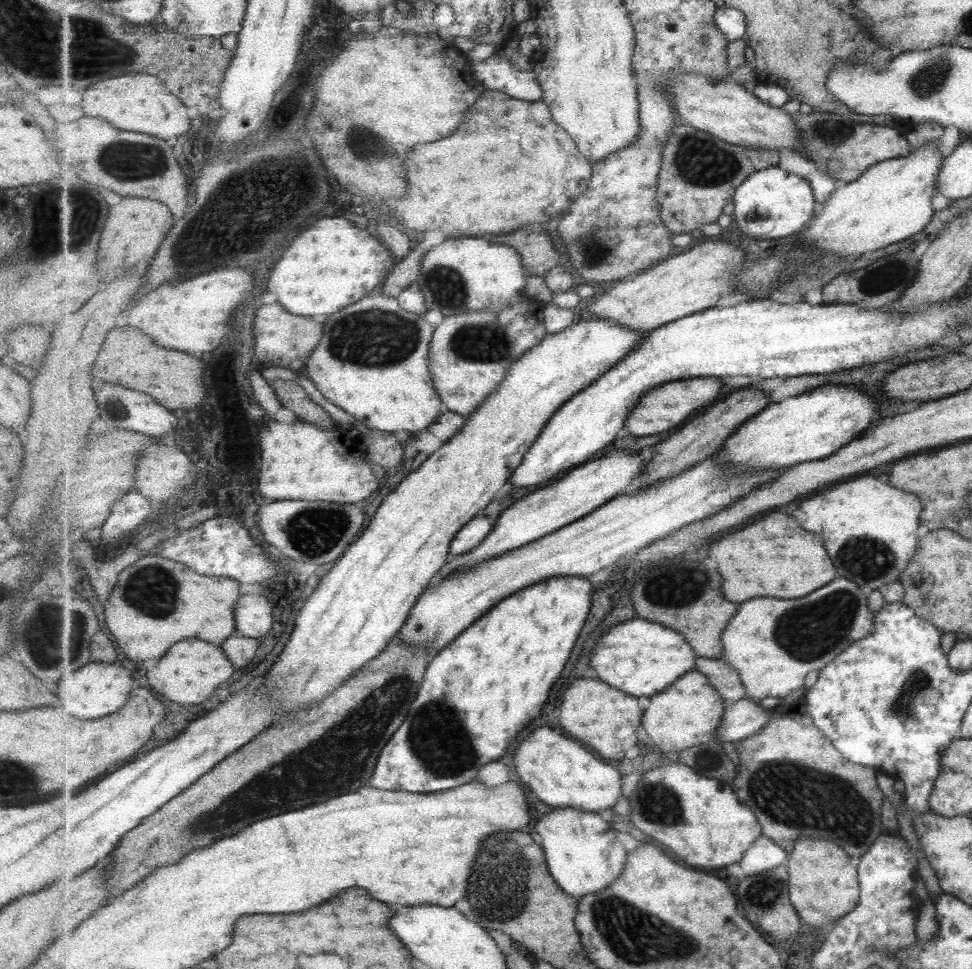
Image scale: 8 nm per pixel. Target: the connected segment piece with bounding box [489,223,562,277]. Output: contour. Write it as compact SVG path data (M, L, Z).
M532 223L509 234L491 235L489 240L519 250L527 276L544 277L551 268L562 265L559 263L561 256L553 247L551 237L553 235L546 227Z

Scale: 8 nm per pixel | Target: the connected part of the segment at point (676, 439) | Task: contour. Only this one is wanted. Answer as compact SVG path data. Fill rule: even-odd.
M751 386L741 389L731 388L718 402L707 408L706 413L694 418L682 429L654 446L655 455L648 460L644 468L644 474L633 487L638 490L657 486L659 482L665 482L686 470L691 470L700 462L703 462L717 454L727 440L736 430L748 421L752 416L759 414L769 402L768 394L754 389Z

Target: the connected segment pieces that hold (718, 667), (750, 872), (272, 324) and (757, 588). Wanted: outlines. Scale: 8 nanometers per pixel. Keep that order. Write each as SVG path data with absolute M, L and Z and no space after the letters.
M698 657L696 664L695 670L708 676L712 685L728 703L748 697L748 690L742 681L741 674L724 659Z
M761 836L753 844L753 848L745 854L741 866L745 870L745 876L757 876L761 872L775 870L787 864L787 860L789 860L789 854L781 848L781 845L767 836Z
M279 302L263 306L256 312L255 324L255 356L259 368L281 366L295 372L305 368L311 353L317 348L325 336L325 324L317 324L309 317L290 314Z
M769 514L757 524L721 538L713 544L711 558L719 562L725 578L725 594L731 602L747 602L759 596L803 598L837 578L837 568L827 554L823 538L807 532L793 516Z

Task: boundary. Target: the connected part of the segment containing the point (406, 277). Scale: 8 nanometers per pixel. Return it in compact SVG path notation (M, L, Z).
M414 248L399 264L391 270L393 274L389 274L387 279L380 287L380 292L387 296L398 296L413 283L417 282L420 277L421 263L424 254L428 250L423 248Z

